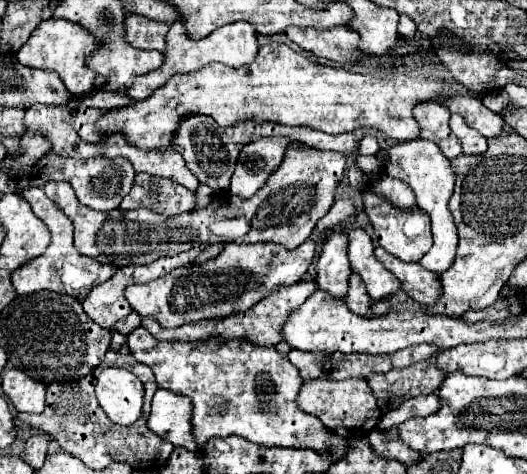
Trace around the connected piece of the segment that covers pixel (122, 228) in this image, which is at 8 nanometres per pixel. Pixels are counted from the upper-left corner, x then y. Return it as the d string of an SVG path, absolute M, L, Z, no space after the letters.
M299 144L299 148L291 148L287 152L283 164L267 178L267 184L255 196L243 200L239 196L219 194L209 206L179 216L161 216L147 208L131 212L97 212L81 206L67 182L49 182L43 190L47 198L73 220L75 248L81 254L99 262L129 266L149 264L161 256L175 256L195 248L195 244L273 242L285 248L297 248L303 240L309 240L315 224L331 210L343 172L345 156L341 152L303 148Z

